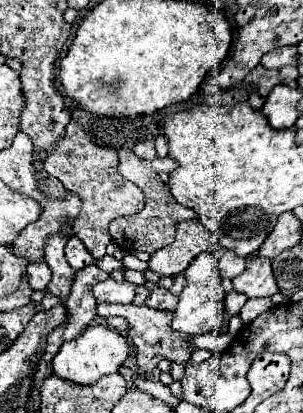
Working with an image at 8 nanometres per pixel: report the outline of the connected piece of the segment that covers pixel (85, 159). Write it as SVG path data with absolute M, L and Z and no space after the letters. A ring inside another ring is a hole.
M69 121L65 137L47 155L45 171L81 199L81 213L73 221L73 233L85 243L87 251L97 263L101 257L105 257L105 247L111 243L107 233L109 223L117 217L127 217L141 211L145 201L141 189L117 173L117 151L113 147L95 145L77 121Z

